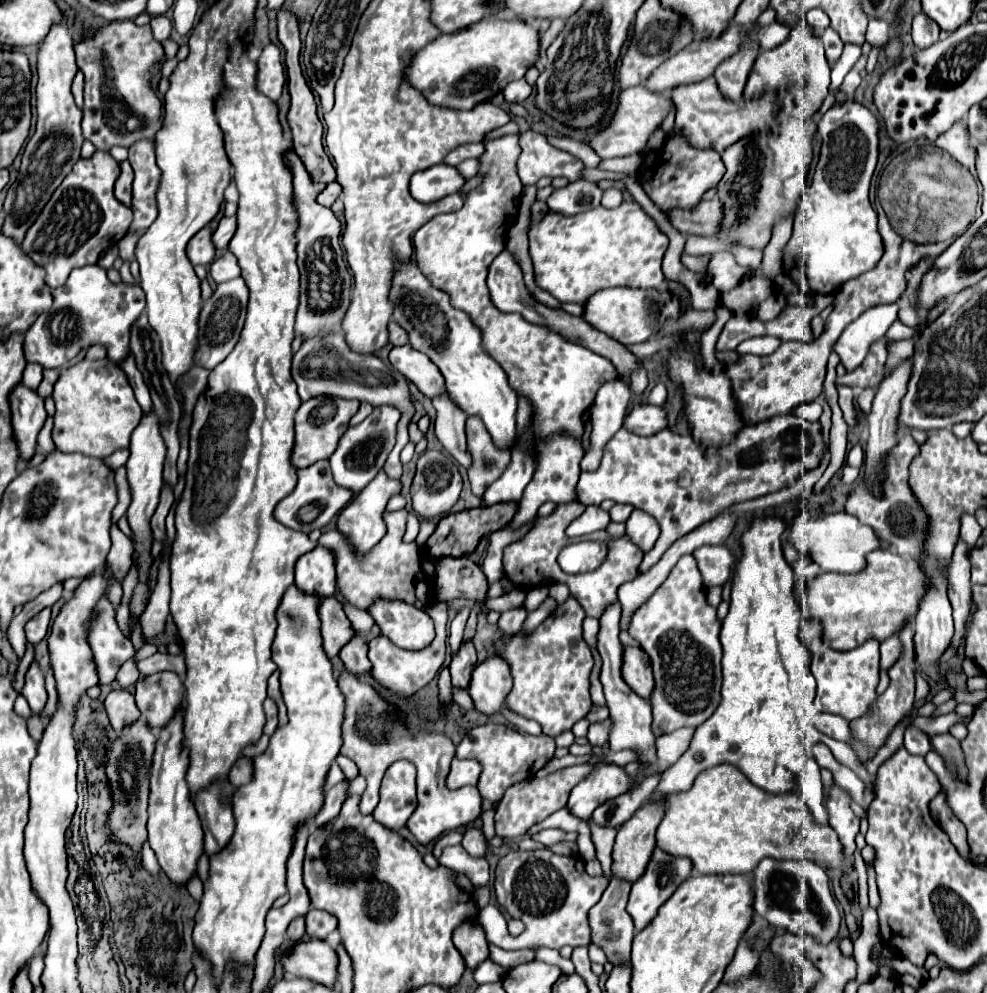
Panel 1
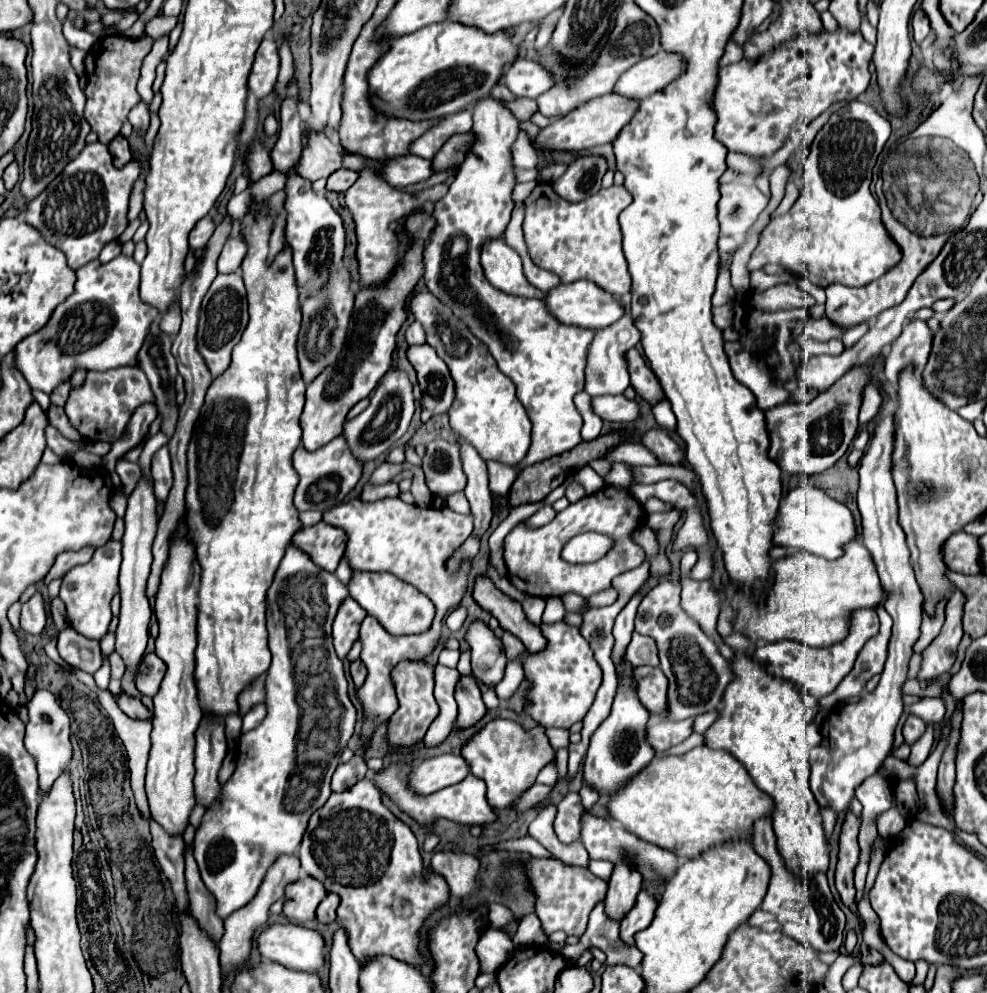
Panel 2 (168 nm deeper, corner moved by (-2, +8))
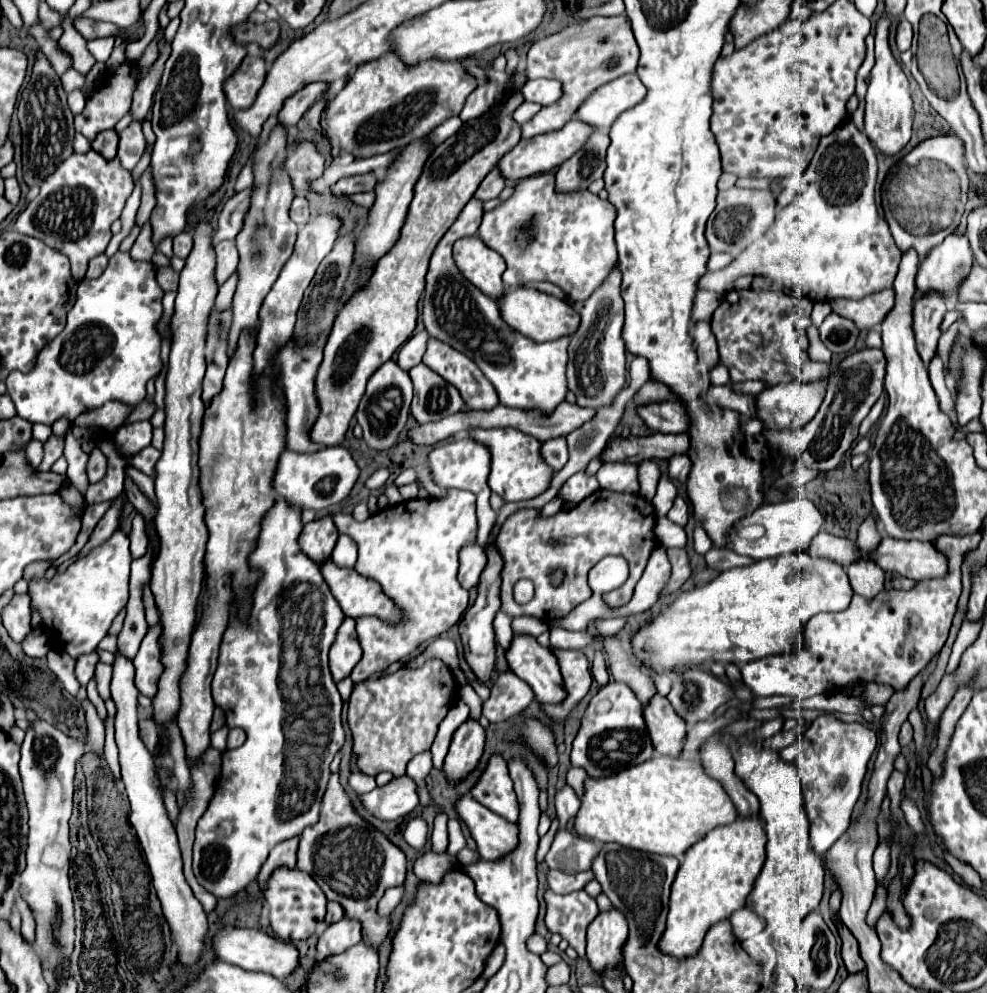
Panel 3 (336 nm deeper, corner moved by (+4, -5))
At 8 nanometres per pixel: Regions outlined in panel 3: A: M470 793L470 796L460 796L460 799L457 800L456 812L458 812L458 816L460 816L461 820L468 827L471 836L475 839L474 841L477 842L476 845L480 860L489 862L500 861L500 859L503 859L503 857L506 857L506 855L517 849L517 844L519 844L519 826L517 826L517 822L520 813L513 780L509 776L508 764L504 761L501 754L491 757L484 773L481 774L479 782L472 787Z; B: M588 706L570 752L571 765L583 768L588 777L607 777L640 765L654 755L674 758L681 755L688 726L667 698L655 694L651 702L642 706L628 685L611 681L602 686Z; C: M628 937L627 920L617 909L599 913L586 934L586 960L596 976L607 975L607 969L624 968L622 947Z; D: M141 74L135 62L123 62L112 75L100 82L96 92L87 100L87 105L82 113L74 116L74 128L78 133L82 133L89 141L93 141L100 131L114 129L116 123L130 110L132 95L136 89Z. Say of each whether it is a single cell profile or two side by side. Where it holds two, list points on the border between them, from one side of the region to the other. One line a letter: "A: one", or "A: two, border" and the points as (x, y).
A: two, border (471, 794), (478, 802), (499, 816), (516, 824)
B: two, border (644, 706), (642, 717), (655, 754)
C: one
D: one

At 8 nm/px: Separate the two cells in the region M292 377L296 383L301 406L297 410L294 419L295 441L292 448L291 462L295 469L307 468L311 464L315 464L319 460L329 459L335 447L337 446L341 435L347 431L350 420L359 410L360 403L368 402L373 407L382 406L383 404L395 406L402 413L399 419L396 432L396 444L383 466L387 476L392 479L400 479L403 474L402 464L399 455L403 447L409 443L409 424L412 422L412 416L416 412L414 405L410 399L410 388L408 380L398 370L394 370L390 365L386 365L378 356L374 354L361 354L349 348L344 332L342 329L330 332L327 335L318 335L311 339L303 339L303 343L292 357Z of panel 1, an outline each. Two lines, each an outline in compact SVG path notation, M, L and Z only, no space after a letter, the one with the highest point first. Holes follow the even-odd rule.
M342 329L330 332L327 335L318 335L311 339L303 339L303 343L292 357L292 377L296 383L299 397L302 402L319 396L336 396L344 399L359 400L359 403L368 402L373 407L383 404L395 406L402 413L396 432L396 444L383 466L387 476L400 479L403 474L399 455L403 447L409 443L409 424L416 412L410 399L408 380L398 370L386 365L374 354L361 354L349 348Z
M325 395L315 396L302 402L294 419L295 441L291 462L295 469L307 468L319 460L329 459L359 407L359 400Z

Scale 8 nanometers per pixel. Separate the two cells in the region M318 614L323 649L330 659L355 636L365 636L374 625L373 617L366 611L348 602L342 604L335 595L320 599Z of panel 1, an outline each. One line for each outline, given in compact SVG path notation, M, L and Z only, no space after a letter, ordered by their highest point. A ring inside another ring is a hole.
M334 596L322 597L319 608L320 632L323 638L323 649L328 658L334 658L341 648L352 638L358 636L358 631L351 625L345 615L342 603Z
M344 603L342 604L345 615L351 621L351 625L358 631L358 635L365 636L367 632L370 632L370 628L373 627L373 617L368 615L366 611L360 611L354 604Z

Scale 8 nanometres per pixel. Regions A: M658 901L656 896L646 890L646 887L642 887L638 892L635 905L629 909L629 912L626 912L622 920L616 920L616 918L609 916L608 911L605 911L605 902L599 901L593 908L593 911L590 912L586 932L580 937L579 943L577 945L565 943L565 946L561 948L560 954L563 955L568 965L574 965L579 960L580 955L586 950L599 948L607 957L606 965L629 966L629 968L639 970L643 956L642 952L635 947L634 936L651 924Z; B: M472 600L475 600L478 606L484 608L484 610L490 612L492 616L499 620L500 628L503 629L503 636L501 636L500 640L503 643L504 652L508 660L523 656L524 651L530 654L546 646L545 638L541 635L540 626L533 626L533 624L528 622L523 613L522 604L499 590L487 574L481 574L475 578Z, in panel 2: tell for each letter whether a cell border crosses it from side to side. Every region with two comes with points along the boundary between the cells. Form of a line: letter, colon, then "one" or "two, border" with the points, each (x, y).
A: two, border (620, 920), (620, 937), (634, 945)
B: two, border (503, 630), (506, 629), (513, 633), (520, 640), (525, 650)

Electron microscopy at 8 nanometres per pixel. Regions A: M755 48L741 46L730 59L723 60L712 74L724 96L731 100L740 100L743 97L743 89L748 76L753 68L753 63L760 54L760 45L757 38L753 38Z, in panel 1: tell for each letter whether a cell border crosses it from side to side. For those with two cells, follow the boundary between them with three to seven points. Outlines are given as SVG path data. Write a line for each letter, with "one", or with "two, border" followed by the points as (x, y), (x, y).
A: one

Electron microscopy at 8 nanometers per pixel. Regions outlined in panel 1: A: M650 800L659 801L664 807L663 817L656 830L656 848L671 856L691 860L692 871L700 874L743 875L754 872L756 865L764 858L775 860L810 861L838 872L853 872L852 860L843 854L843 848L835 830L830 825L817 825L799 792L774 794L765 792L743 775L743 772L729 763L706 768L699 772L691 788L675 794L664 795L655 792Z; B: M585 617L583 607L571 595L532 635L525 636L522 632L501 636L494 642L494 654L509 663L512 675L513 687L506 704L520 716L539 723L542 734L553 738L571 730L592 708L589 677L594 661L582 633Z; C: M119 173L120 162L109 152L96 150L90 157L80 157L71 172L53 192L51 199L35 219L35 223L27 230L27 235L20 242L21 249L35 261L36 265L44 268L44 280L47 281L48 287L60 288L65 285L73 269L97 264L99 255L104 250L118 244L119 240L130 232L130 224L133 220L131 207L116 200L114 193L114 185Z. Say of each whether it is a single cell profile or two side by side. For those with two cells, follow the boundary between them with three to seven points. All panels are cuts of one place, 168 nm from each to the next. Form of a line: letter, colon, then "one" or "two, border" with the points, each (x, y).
A: one
B: one
C: one

